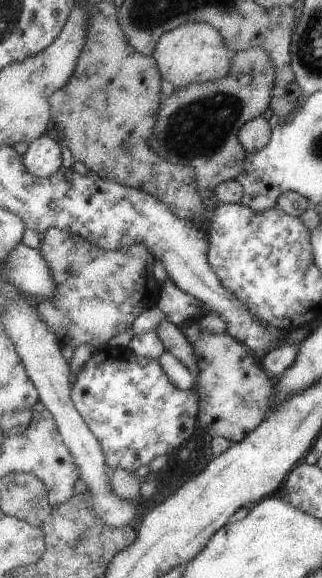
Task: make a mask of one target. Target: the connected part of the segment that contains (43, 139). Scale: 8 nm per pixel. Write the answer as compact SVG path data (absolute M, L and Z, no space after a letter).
M45 133L28 143L22 154L23 164L34 178L43 178L55 173L61 167L61 144Z

